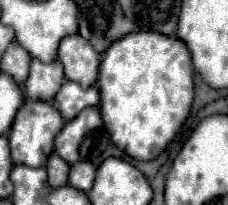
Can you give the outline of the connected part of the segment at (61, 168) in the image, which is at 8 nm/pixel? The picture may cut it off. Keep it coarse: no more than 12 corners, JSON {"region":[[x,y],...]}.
{"region":[[55,153],[47,161],[49,185],[67,185],[69,165]]}

